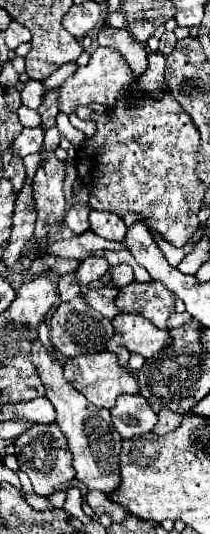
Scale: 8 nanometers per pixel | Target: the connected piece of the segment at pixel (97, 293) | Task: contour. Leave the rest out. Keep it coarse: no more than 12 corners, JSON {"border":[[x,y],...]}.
{"border":[[103,286],[85,294],[87,304],[113,320],[119,290]]}

